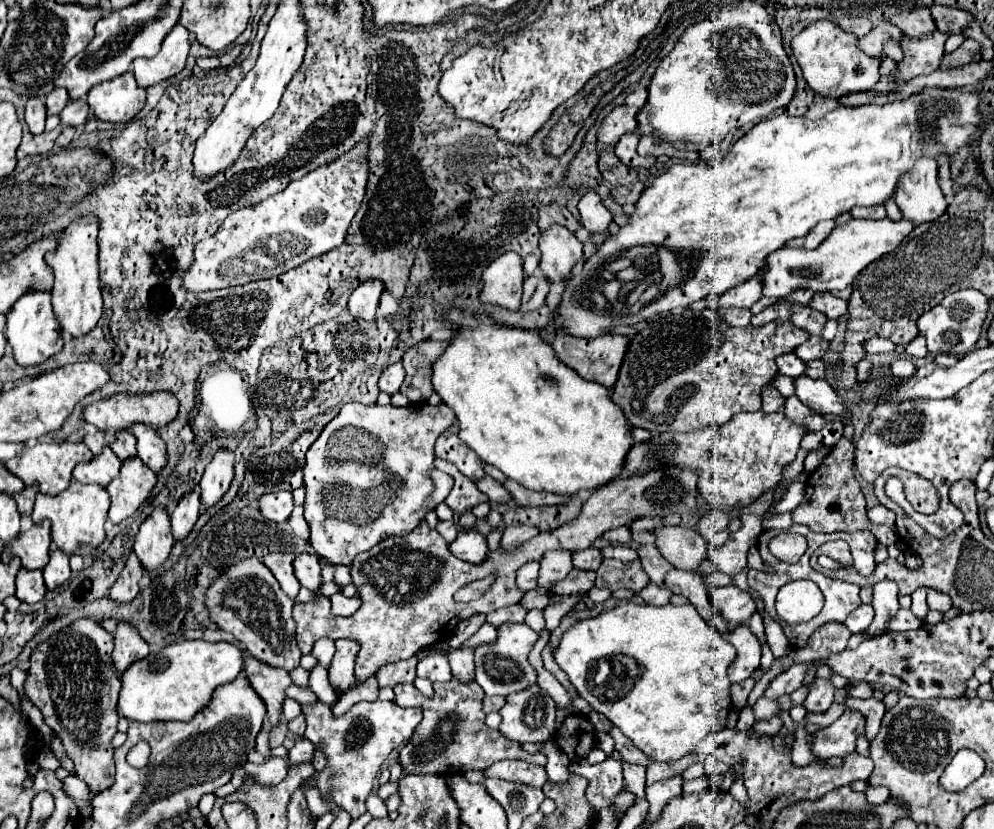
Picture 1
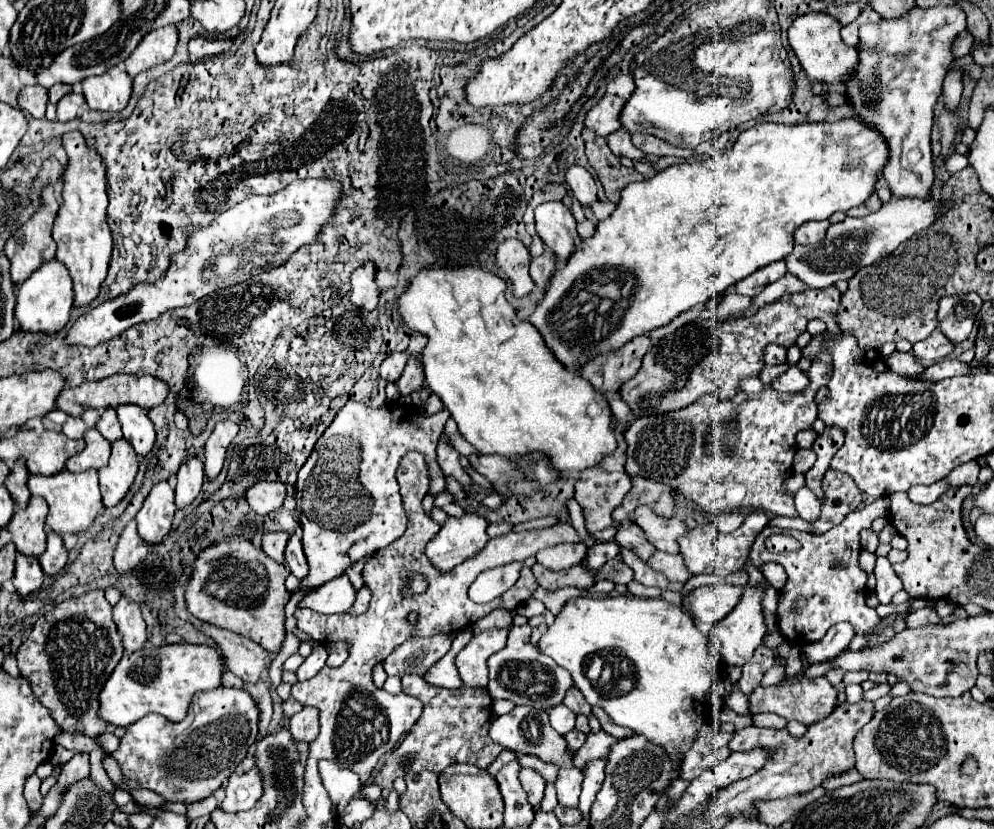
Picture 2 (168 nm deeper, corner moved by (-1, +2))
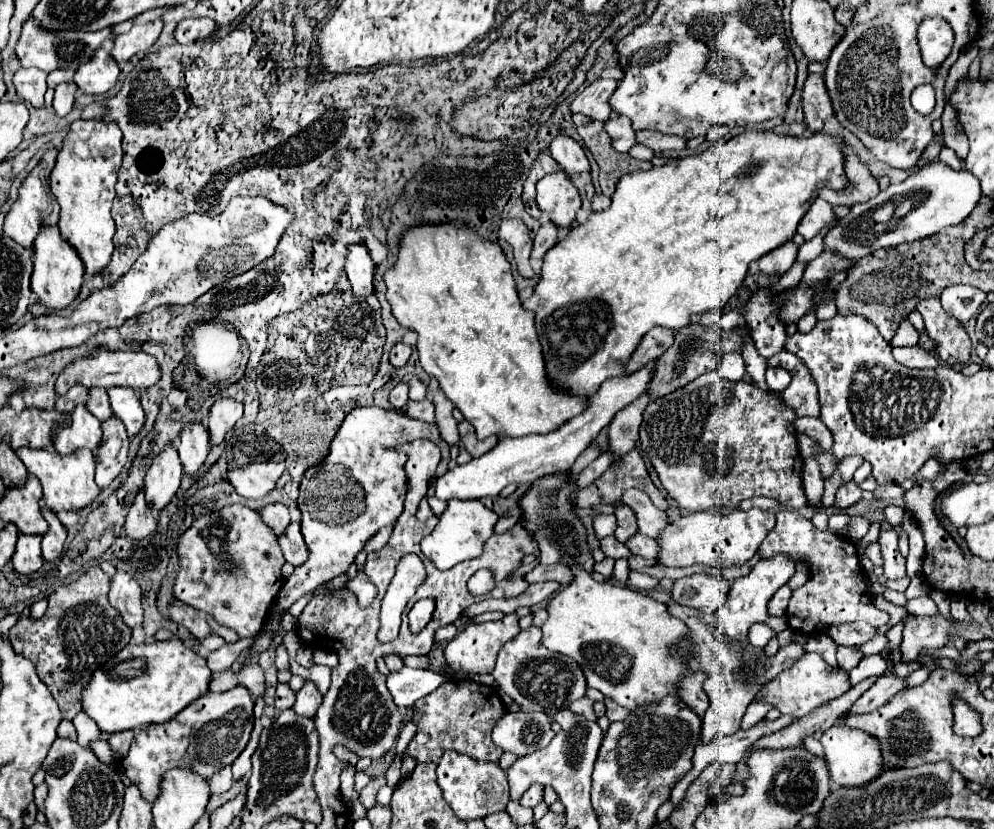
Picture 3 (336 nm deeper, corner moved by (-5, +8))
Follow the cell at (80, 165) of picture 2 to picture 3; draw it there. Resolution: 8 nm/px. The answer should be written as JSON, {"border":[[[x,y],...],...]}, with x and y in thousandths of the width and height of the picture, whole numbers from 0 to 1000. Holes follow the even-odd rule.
{"border":[[[75,146],[57,187],[57,199],[51,206],[51,230],[61,247],[61,286],[79,305],[88,334],[102,329],[114,308],[116,269],[112,262],[112,245],[116,240],[118,206],[124,187],[122,165],[116,148]]]}

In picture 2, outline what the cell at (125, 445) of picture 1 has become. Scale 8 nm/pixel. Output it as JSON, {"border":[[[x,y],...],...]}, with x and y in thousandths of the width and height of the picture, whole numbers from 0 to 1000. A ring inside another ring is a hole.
{"border":[[[108,491],[100,508],[98,508],[98,520],[108,530],[108,532],[114,532],[114,530],[122,530],[122,515],[118,510],[118,501],[116,501],[116,491]]]}

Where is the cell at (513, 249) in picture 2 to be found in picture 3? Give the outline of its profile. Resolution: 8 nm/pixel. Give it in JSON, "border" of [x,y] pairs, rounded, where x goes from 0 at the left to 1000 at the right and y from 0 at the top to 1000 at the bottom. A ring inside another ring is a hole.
{"border":[[[510,264],[504,269],[502,274],[502,286],[508,288],[514,298],[516,298],[516,310],[520,317],[520,327],[524,334],[528,337],[536,337],[538,329],[532,320],[532,305],[534,305],[534,286],[530,281],[530,274],[526,267],[522,264]]]}

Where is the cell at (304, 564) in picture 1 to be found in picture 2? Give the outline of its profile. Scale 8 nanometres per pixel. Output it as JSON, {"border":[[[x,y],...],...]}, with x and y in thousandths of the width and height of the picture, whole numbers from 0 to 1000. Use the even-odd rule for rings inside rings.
{"border":[[[303,636],[297,638],[297,643],[293,643],[289,660],[287,660],[287,679],[291,682],[291,689],[299,696],[305,698],[309,694],[309,674],[303,660]]]}

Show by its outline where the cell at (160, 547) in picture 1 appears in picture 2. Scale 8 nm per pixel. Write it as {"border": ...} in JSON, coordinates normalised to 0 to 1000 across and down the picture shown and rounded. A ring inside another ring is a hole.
{"border":[[[168,580],[156,583],[136,624],[140,645],[148,655],[160,655],[172,641],[176,614],[178,612],[174,587]]]}

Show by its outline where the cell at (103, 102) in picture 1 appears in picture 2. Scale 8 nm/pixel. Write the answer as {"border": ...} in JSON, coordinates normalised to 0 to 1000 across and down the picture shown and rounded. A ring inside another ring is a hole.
{"border":[[[112,81],[104,90],[81,98],[84,117],[92,131],[122,134],[132,117],[132,93],[124,83]]]}

